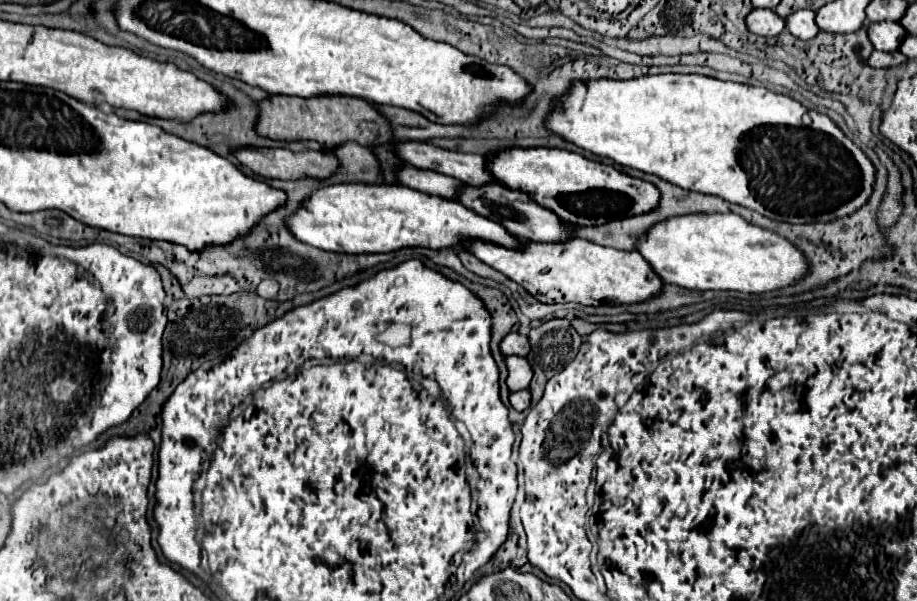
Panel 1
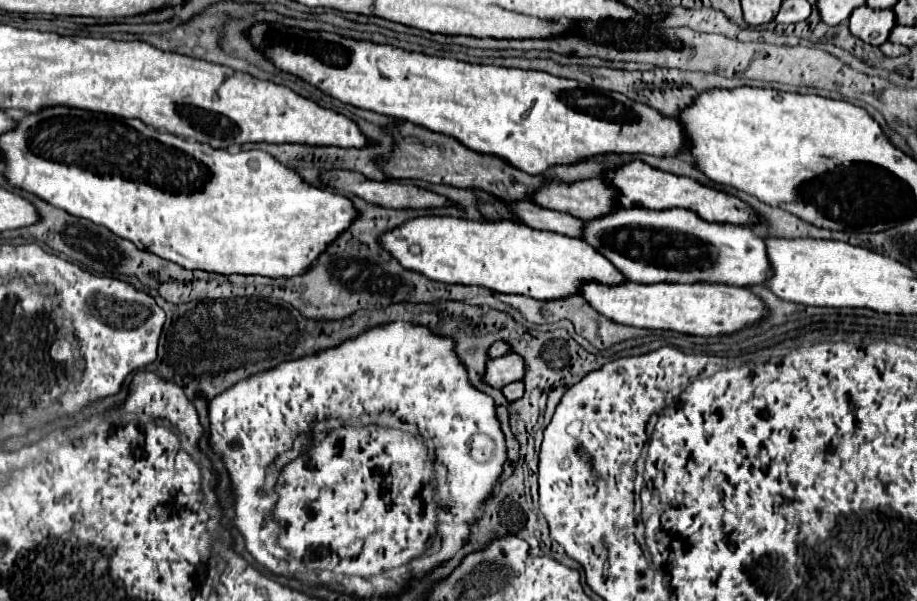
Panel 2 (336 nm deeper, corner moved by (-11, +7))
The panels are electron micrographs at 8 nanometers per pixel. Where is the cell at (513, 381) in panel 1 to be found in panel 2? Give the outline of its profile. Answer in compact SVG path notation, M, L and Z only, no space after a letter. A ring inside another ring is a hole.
M508 353L498 359L490 359L486 363L484 381L494 389L502 389L504 385L508 385L512 381L522 381L524 369L526 369L524 359L516 353Z

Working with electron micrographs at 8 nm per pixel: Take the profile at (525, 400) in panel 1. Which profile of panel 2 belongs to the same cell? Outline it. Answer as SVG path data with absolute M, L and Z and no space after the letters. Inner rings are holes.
M516 381L516 383L510 383L510 385L506 385L506 387L502 389L502 393L504 393L504 397L506 397L508 401L520 399L520 397L524 395L524 383L520 383L520 381Z

